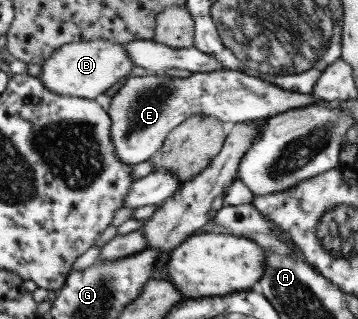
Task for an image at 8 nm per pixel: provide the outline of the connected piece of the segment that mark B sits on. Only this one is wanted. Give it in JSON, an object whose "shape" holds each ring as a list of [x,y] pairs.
{"shape":[[[90,39],[67,43],[52,50],[52,54],[42,62],[37,78],[48,91],[56,95],[94,100],[96,95],[100,95],[127,75],[133,66],[122,44],[104,39]]]}

